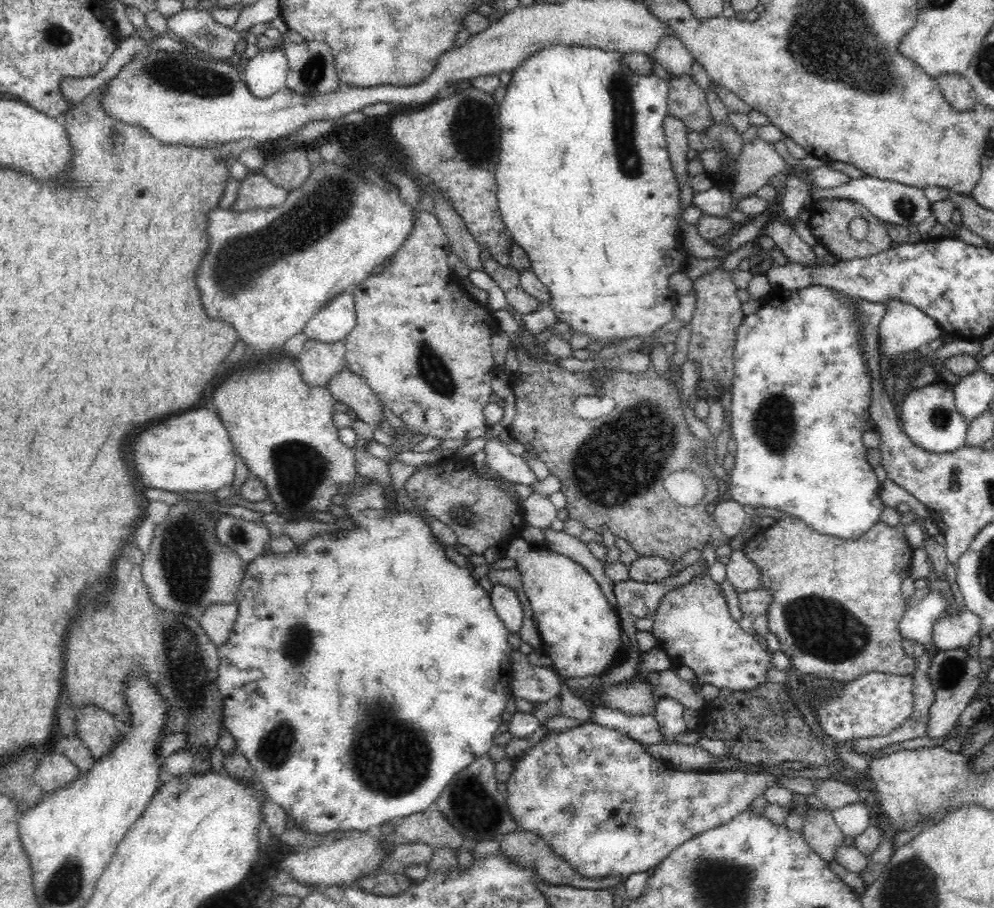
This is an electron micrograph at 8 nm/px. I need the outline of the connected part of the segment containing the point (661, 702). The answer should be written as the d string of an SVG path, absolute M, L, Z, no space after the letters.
M660 694L660 698L656 703L655 719L658 721L658 729L662 733L662 742L664 745L680 745L677 740L680 735L688 732L686 722L682 714L684 714L684 706L678 703L676 699Z

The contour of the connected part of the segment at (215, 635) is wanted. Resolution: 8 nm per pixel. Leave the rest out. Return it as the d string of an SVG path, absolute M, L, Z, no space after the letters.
M236 601L232 604L213 604L204 611L199 625L216 648L228 642L238 616L238 607Z

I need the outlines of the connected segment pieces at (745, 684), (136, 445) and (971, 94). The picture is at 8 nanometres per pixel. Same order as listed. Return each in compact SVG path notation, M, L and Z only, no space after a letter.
M697 575L682 588L668 591L656 609L652 633L673 666L688 666L702 685L710 684L720 690L748 690L762 684L766 670L772 669L772 652L760 645L756 635L742 631L730 617L726 601L710 575Z
M203 407L190 409L186 414L170 418L166 422L154 424L144 430L132 442L132 464L136 474L140 476L138 482L147 488L158 488L166 492L194 492L194 496L214 494L217 490L232 485L236 467L234 466L234 452L230 444L229 435L215 409Z
M942 75L937 78L940 93L944 99L952 105L956 113L965 113L974 108L978 103L974 88L967 81L967 77L962 75Z

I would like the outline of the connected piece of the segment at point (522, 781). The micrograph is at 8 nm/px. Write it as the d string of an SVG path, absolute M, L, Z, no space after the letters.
M586 723L580 724L578 726L572 727L570 729L565 730L564 732L559 733L545 733L544 736L540 739L540 742L536 742L536 744L532 745L532 748L524 749L524 754L513 760L514 770L511 773L511 776L506 780L506 793L505 793L505 802L507 805L507 810L509 816L512 817L512 821L516 823L517 828L523 830L523 832L530 832L535 836L538 836L549 848L551 848L552 853L556 853L560 859L564 859L576 873L580 874L580 876L584 878L590 879L605 879L606 877L618 877L618 878L627 878L631 874L636 874L639 872L648 872L652 873L655 868L664 860L672 851L676 850L676 848L680 848L684 842L688 842L688 840L692 840L692 838L696 838L696 836L700 836L700 834L704 834L704 832L708 832L708 830L714 830L714 828L718 828L718 826L724 826L729 820L732 820L736 816L740 816L742 812L746 812L748 807L758 799L764 792L767 790L768 786L772 786L772 782L776 783L775 776L776 771L773 771L773 774L745 774L745 772L732 772L732 774L695 774L694 772L681 772L680 769L671 768L668 764L664 762L658 761L651 754L648 754L645 751L645 748L636 743L636 741L629 739L628 736L616 731L616 729L604 728L600 726L598 723Z

